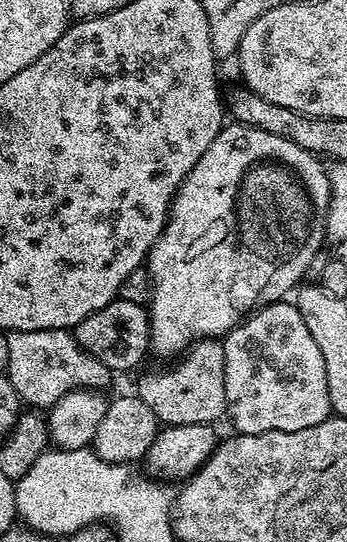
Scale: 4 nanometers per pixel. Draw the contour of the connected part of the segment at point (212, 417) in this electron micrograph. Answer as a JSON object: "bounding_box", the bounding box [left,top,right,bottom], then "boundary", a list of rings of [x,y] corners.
{"bounding_box":[135,339,227,427],"boundary":[[[204,339],[202,341],[194,341],[184,353],[180,354],[172,362],[170,369],[149,369],[137,381],[137,389],[135,389],[136,396],[143,399],[143,403],[147,403],[147,407],[151,407],[151,411],[155,411],[158,422],[162,426],[168,427],[170,425],[213,425],[217,423],[220,417],[226,416],[227,410],[225,407],[225,400],[227,399],[227,391],[225,390],[225,347],[220,340]]]}

